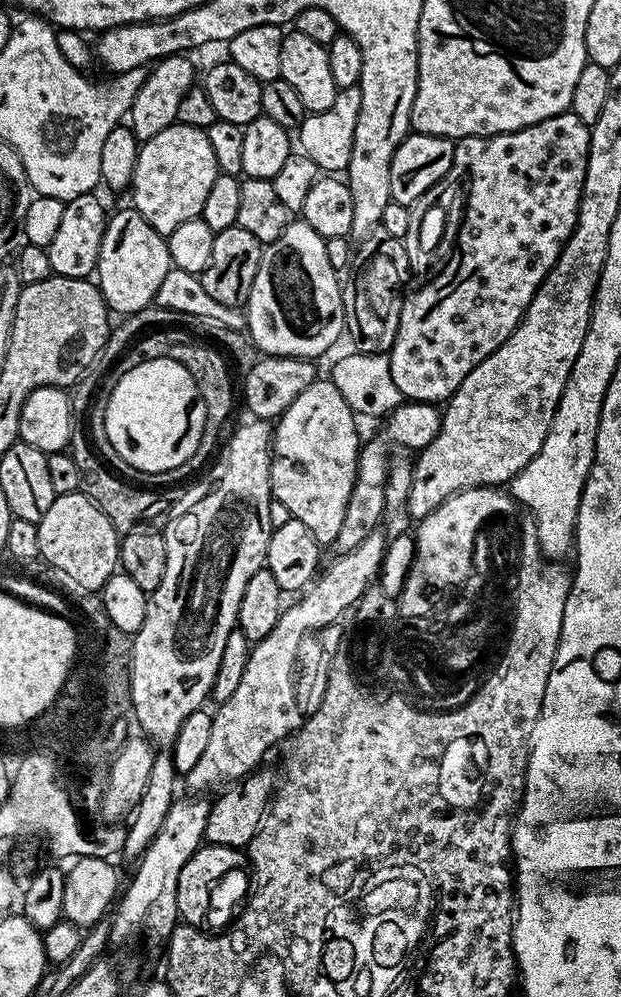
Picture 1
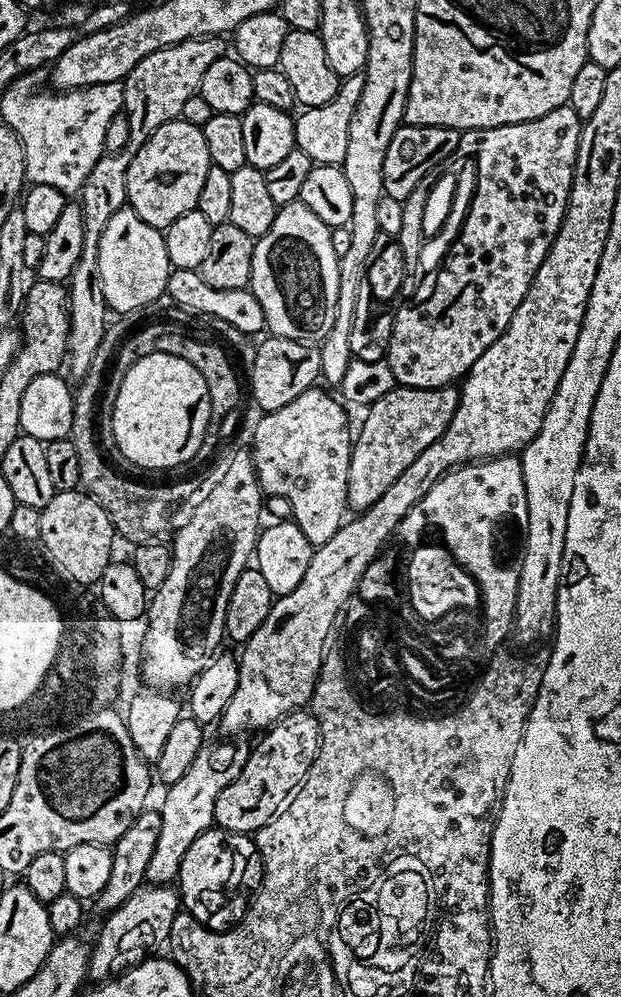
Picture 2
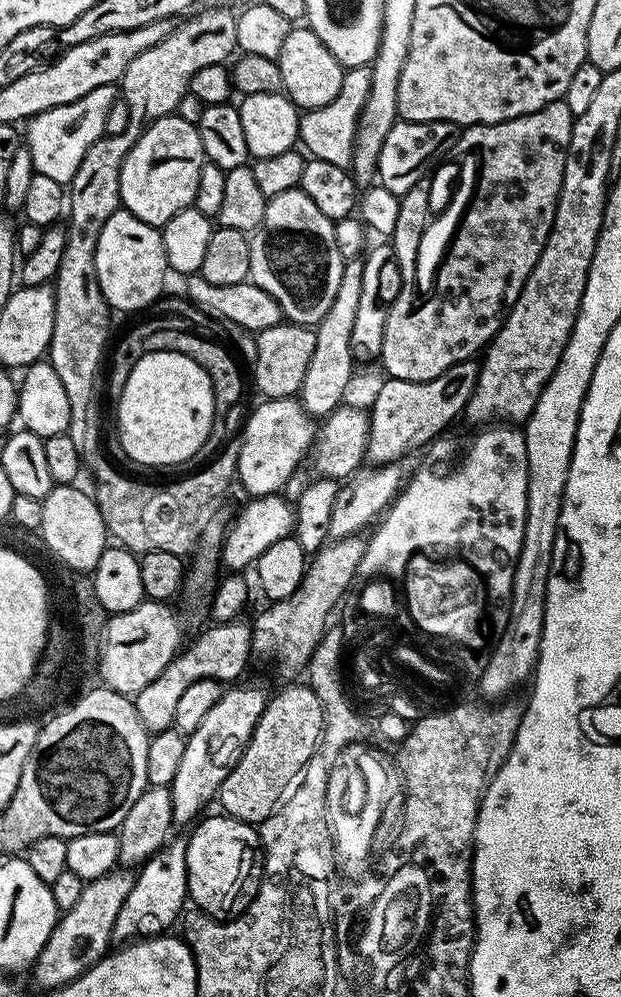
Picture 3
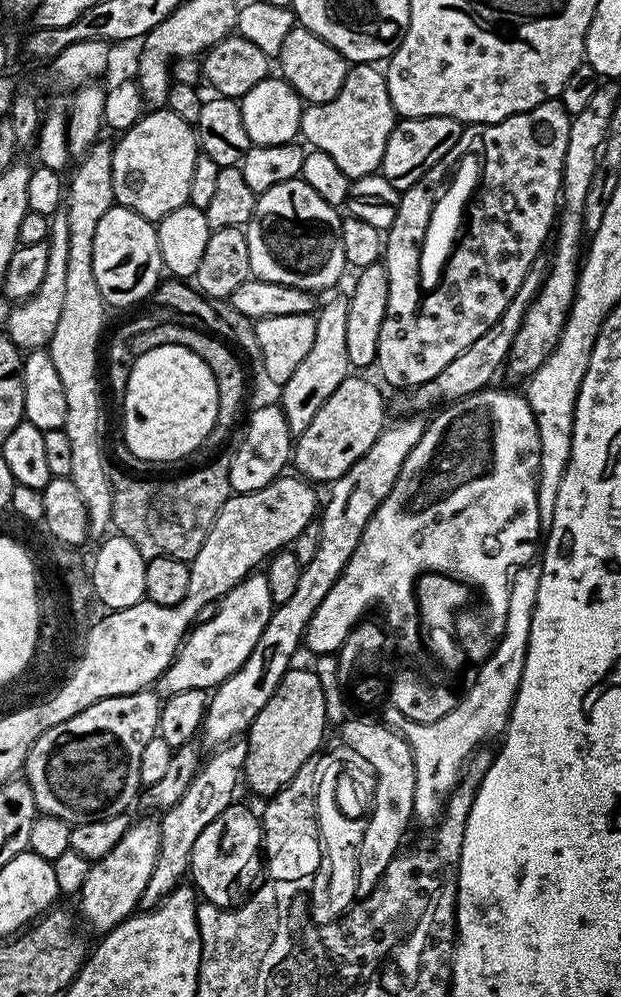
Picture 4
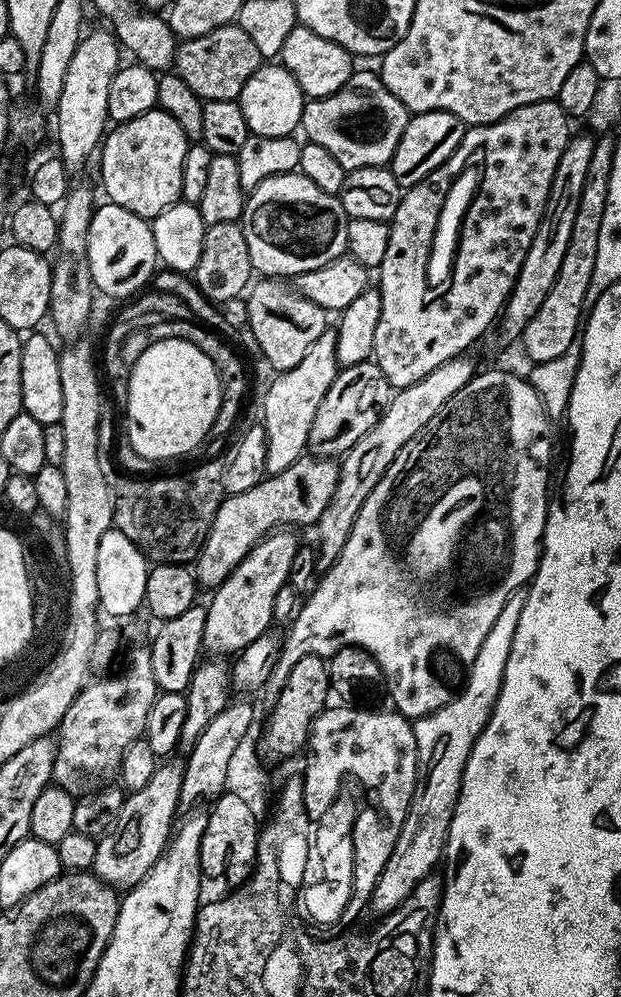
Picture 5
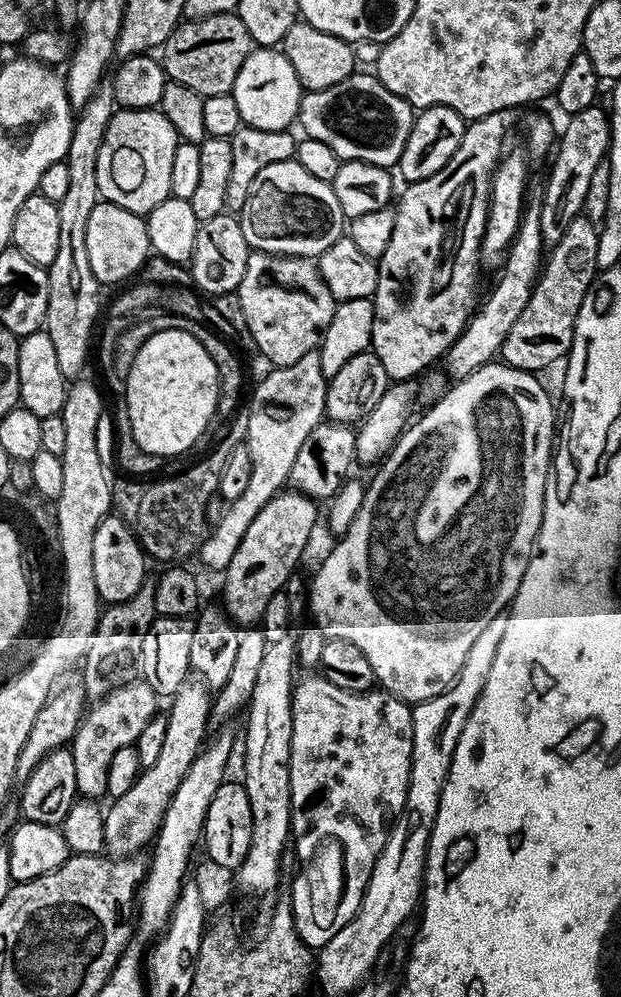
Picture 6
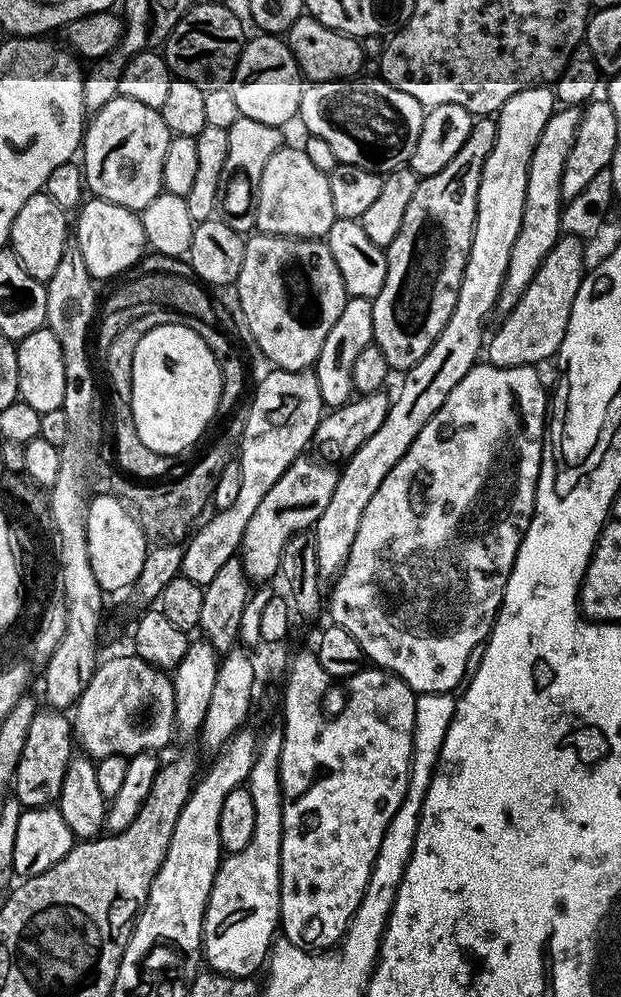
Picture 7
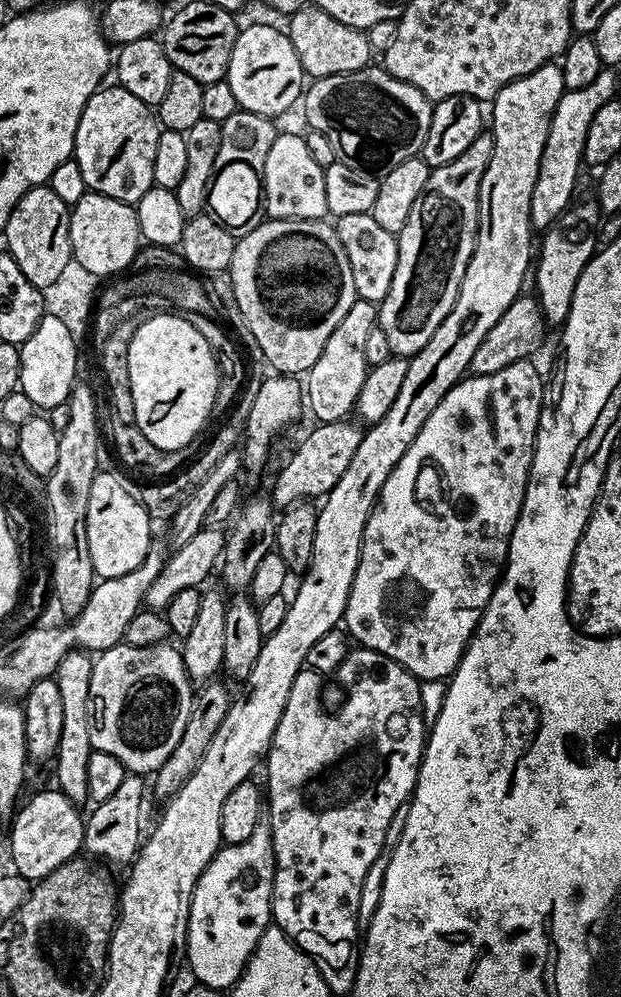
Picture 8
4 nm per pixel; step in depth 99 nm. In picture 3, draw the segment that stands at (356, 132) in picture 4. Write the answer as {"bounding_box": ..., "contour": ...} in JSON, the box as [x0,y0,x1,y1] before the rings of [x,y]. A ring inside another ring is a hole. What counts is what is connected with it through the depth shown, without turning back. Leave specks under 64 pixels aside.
{"bounding_box":[298,67,371,169],"contour":[[[371,67],[347,69],[342,78],[342,87],[338,89],[338,94],[334,94],[334,99],[326,102],[326,106],[309,108],[301,115],[298,140],[301,145],[304,143],[303,151],[311,159],[351,169],[356,127],[360,121],[362,106],[366,106],[366,98],[370,94],[371,78]]]}

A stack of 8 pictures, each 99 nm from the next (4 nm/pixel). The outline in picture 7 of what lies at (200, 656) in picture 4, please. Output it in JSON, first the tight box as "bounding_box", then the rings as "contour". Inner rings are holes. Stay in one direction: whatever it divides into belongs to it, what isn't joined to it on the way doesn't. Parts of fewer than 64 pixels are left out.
{"bounding_box":[240,454,337,582],"contour":[[[305,454],[289,466],[286,474],[274,482],[274,487],[262,498],[258,510],[246,526],[246,534],[240,543],[244,572],[252,582],[268,582],[280,570],[283,548],[296,533],[307,533],[322,518],[322,510],[330,503],[336,485],[337,469],[331,463],[321,462]]]}

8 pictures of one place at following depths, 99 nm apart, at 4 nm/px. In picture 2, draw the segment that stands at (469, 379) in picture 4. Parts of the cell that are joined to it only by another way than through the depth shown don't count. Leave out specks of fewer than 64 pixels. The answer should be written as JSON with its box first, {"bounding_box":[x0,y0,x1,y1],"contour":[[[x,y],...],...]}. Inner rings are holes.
{"bounding_box":[348,387,460,513],"contour":[[[459,387],[447,388],[391,388],[378,402],[367,405],[364,421],[360,424],[360,432],[355,433],[350,454],[350,470],[348,471],[348,508],[353,513],[364,512],[390,486],[394,486],[394,478],[426,450],[438,437],[443,436],[450,426],[450,418],[454,418],[454,410],[458,410],[460,401]]]}

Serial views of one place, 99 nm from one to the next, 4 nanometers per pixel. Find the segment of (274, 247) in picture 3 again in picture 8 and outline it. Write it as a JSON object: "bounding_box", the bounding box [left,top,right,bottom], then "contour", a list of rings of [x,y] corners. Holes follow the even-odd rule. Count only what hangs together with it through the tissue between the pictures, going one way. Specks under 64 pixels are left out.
{"bounding_box":[262,131,329,220],"contour":[[[281,131],[276,137],[274,146],[270,146],[270,154],[266,154],[264,167],[264,198],[262,208],[274,220],[323,220],[329,215],[326,206],[326,182],[324,168],[314,162],[310,154],[310,146],[306,146],[304,136],[295,136],[292,132]]]}

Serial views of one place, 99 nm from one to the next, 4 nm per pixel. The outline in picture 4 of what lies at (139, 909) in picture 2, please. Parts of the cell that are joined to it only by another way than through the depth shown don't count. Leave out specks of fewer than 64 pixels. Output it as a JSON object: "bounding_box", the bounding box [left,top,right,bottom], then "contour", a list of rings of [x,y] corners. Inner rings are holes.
{"bounding_box":[140,738,248,910],"contour":[[[237,738],[223,746],[217,747],[216,752],[208,761],[197,767],[196,776],[186,786],[186,794],[174,807],[159,817],[160,845],[158,846],[158,862],[154,862],[154,874],[150,874],[150,882],[146,882],[146,890],[140,899],[140,908],[147,910],[161,904],[173,890],[181,887],[180,880],[189,875],[192,866],[192,851],[194,842],[198,842],[198,834],[218,818],[234,803],[236,796],[236,783],[239,785],[242,780],[246,754],[248,753],[247,743]]]}

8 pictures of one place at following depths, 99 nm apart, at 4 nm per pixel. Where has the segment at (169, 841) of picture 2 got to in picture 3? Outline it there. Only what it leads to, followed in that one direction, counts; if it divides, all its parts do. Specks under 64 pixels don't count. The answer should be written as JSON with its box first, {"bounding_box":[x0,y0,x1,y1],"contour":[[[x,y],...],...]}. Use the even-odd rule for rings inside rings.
{"bounding_box":[170,683,270,825],"contour":[[[244,683],[225,687],[218,702],[214,702],[213,709],[206,714],[206,718],[202,718],[198,730],[187,737],[182,763],[178,766],[178,774],[174,774],[174,782],[170,786],[174,802],[173,825],[191,825],[205,811],[203,808],[211,800],[213,803],[222,782],[226,782],[230,770],[246,750],[254,734],[254,726],[258,726],[258,718],[262,718],[264,707],[270,699],[269,693],[264,693],[256,684]]]}

